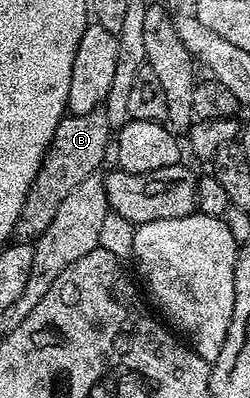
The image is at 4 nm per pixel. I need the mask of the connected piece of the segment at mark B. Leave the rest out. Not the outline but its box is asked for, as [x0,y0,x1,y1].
[16,107,114,238]

